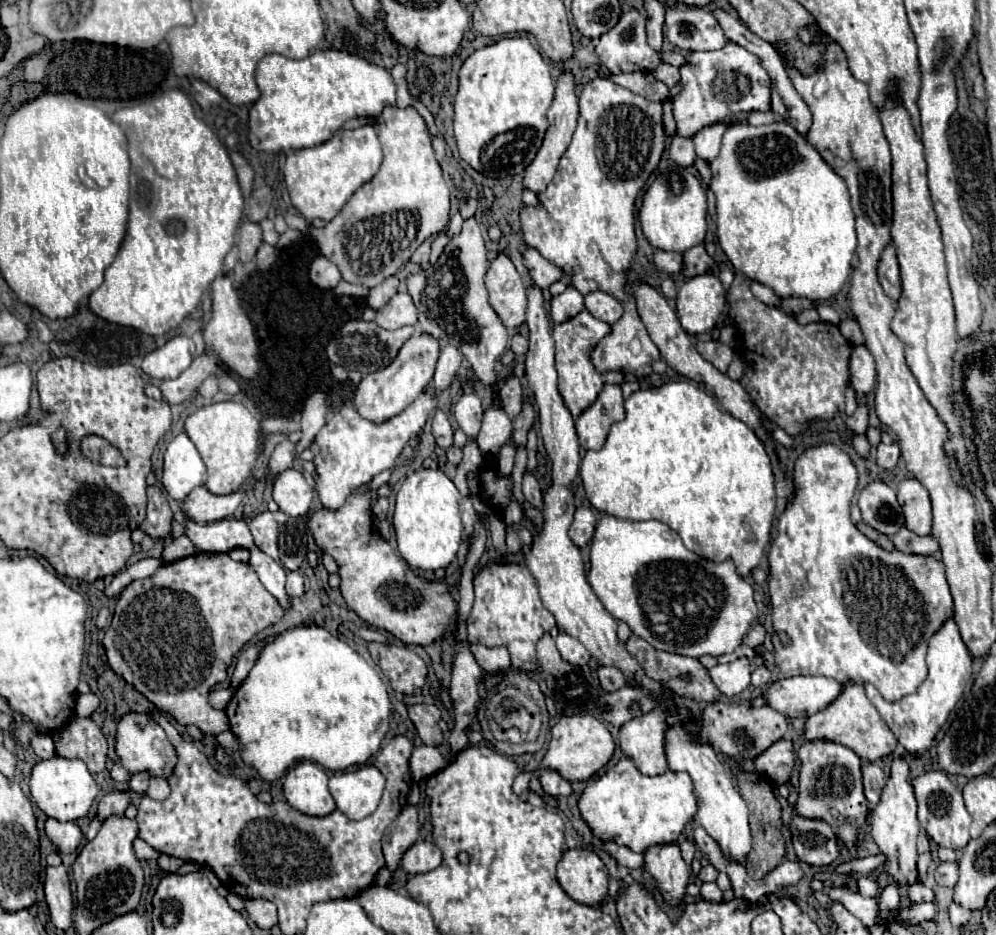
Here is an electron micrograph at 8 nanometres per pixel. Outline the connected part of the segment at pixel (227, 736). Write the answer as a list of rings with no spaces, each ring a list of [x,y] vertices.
[[[227,730],[227,731],[219,734],[216,738],[217,738],[218,743],[224,749],[232,751],[232,752],[238,751],[239,742],[230,730]]]

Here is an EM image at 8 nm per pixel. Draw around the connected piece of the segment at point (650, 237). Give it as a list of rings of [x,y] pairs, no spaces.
[[[671,167],[655,177],[651,187],[643,195],[639,209],[639,223],[649,245],[663,251],[687,251],[703,243],[707,233],[707,195],[699,179],[685,167]]]

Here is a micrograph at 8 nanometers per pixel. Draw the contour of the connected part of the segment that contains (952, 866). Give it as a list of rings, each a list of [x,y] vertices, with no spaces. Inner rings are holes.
[[[941,863],[935,871],[935,881],[943,887],[953,887],[959,877],[959,867],[957,863]]]

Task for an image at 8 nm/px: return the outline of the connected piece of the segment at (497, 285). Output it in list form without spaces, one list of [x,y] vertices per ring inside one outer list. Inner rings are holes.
[[[499,253],[485,275],[485,287],[489,291],[489,303],[507,329],[515,329],[525,323],[525,285],[505,253]]]

